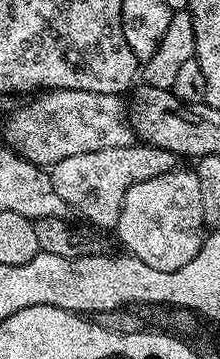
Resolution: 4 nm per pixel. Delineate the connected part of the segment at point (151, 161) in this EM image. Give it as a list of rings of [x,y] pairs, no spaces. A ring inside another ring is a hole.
[[[132,144],[125,148],[101,148],[101,152],[81,152],[81,156],[68,156],[50,167],[51,183],[61,196],[64,207],[76,210],[92,227],[100,231],[118,227],[121,204],[125,192],[141,180],[159,176],[176,169],[176,155],[165,148]],[[95,225],[95,226],[94,226]],[[103,229],[103,230],[102,230]]]

